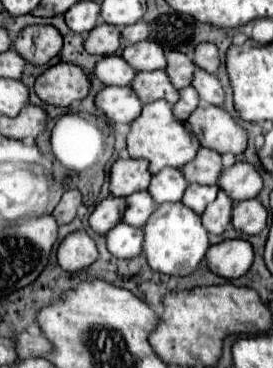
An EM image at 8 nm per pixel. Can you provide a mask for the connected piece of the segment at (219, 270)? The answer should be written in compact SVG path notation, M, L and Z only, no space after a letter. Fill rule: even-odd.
M227 239L207 251L209 269L225 279L237 279L253 265L253 247L243 239Z

